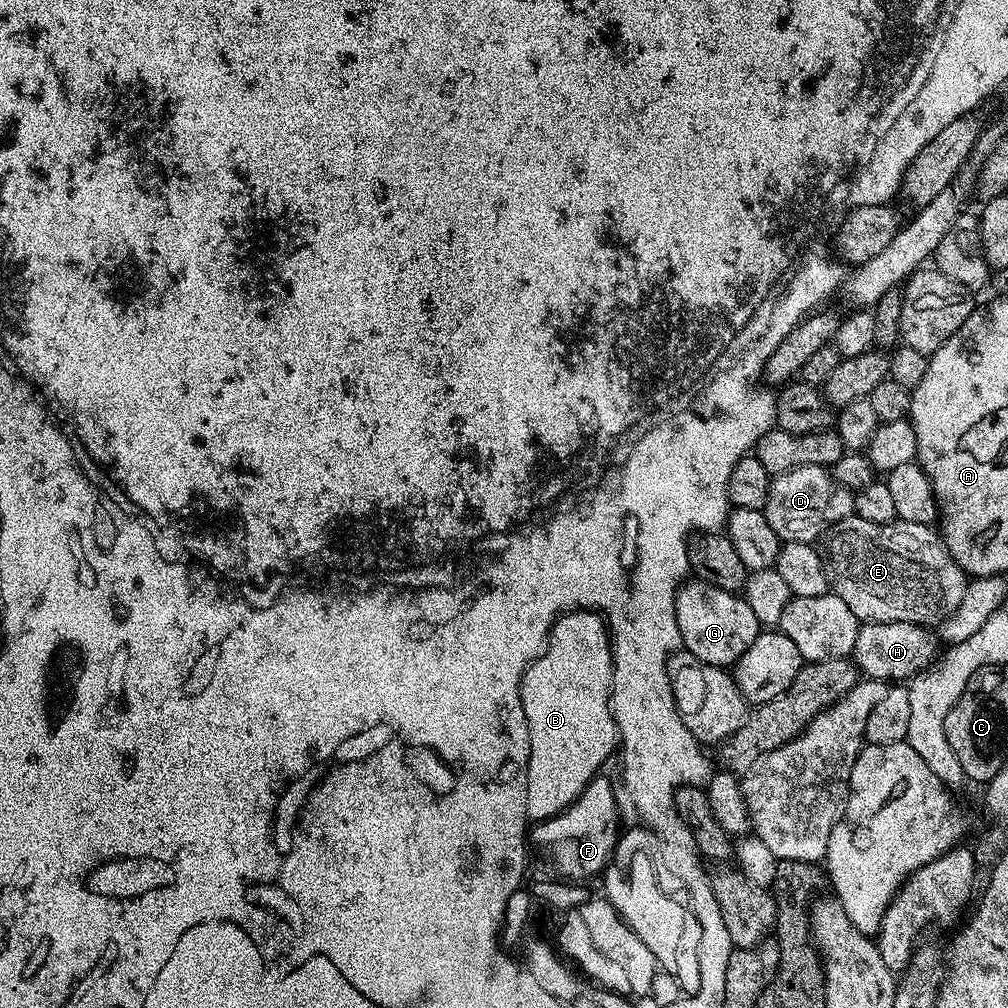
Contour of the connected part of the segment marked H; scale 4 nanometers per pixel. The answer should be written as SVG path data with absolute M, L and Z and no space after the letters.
M910 622L861 623L858 638L854 638L851 659L867 679L885 682L908 682L912 677L937 663L938 636L922 624Z

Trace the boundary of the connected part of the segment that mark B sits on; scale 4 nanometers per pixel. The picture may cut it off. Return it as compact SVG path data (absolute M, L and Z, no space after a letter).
M582 608L582 610L578 610L578 612L572 612L572 614L566 614L566 616L558 616L556 618L556 622L552 620L552 626L556 628L556 632L554 632L554 638L552 638L552 646L550 646L550 652L528 672L528 676L526 676L526 682L524 682L524 702L526 702L526 724L530 726L530 752L532 752L532 766L530 766L530 788L526 792L526 802L528 806L530 806L530 812L532 814L536 814L536 816L552 816L552 820L558 820L558 818L562 818L564 814L566 814L566 810L568 810L568 806L570 806L570 802L574 802L578 800L578 792L582 791L582 786L586 786L586 780L598 770L598 766L600 766L600 762L604 760L604 756L606 756L606 752L612 748L612 742L614 742L614 726L612 726L612 722L610 722L610 718L608 718L608 708L606 708L606 696L608 696L608 680L610 680L610 660L616 660L616 632L612 632L612 616L608 616L608 612L588 612L588 608Z

